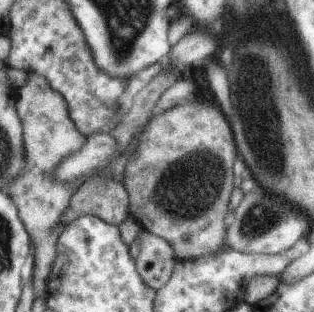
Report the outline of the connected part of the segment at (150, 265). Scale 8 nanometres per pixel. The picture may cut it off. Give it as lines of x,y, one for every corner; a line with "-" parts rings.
142,225
136,236
140,249
136,259
138,272
150,286
158,290
173,274
178,258
166,240
151,233

